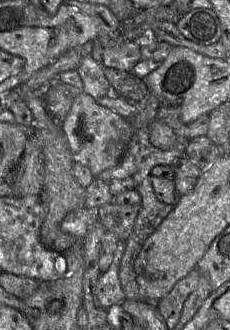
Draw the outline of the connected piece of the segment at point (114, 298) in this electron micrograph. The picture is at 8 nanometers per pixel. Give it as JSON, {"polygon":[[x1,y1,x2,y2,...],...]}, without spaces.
{"polygon":[[119,242,108,271,101,273,97,281,97,301,105,310,113,305,121,305,125,300,120,280,120,264,124,250,125,243]]}

